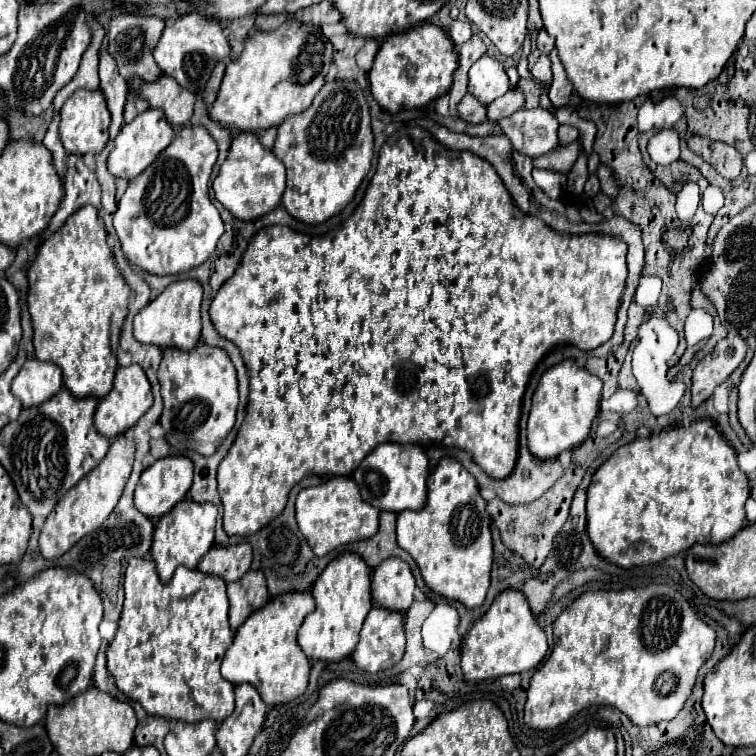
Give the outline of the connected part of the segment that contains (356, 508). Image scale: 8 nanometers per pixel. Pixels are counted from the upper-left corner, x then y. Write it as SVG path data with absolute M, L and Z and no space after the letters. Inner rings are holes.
M332 477L322 485L306 487L296 499L298 527L318 557L334 551L340 545L370 539L370 535L378 531L378 515L380 511L376 507L362 501L358 485L350 477Z

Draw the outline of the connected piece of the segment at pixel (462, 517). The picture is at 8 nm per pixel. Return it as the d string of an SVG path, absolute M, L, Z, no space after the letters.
M444 457L428 477L428 501L420 511L398 513L398 545L412 555L418 563L426 587L446 599L460 601L466 609L480 607L486 599L490 585L490 569L494 561L490 517L486 513L486 501L480 495L476 479L462 467L458 459Z

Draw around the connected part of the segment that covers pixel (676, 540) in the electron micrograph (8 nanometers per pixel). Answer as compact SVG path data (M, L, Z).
M702 419L688 429L664 429L658 435L634 439L618 447L610 459L598 467L588 487L586 533L596 553L618 567L652 565L686 551L694 543L718 545L732 539L746 521L744 503L748 495L748 477L738 467L736 451L724 441L710 419Z

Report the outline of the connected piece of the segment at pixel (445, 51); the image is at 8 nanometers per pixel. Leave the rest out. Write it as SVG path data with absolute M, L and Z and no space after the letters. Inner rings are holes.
M420 23L410 31L394 33L382 41L374 65L368 73L370 91L380 107L392 114L401 110L424 108L446 95L452 85L458 53L450 35L432 23Z

